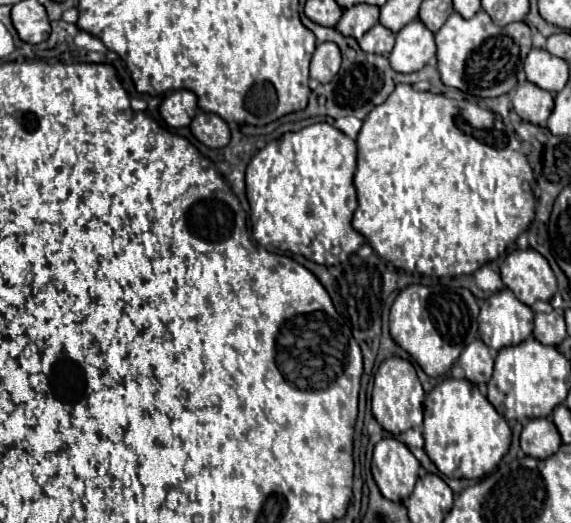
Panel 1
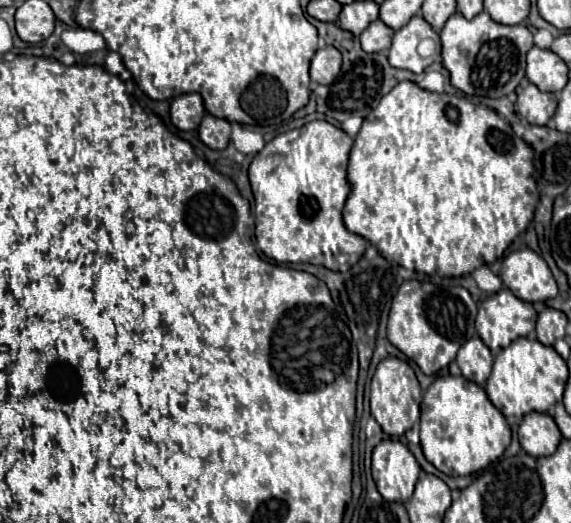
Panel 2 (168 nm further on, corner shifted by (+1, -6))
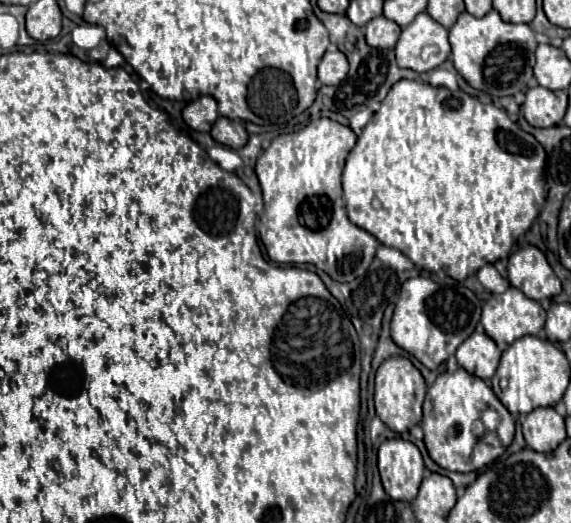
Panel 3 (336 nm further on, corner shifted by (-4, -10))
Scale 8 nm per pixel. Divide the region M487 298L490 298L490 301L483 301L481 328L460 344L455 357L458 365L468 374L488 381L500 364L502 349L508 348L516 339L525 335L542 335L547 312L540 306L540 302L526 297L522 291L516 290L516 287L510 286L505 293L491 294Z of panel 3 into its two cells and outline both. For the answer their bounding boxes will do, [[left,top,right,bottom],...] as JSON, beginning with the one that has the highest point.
[[480,286,547,348],[456,328,502,380]]

